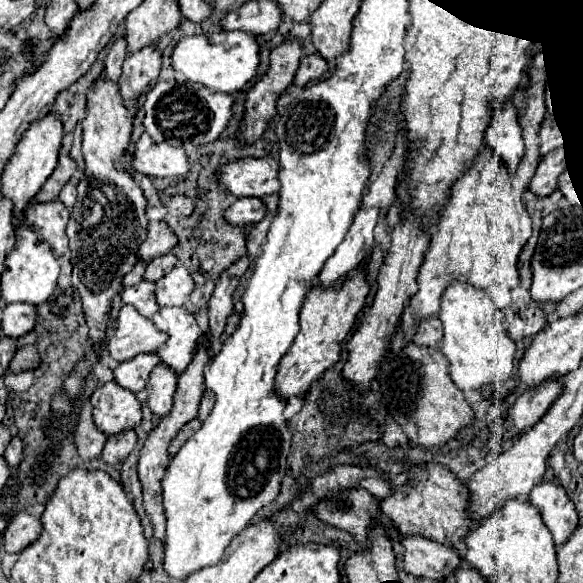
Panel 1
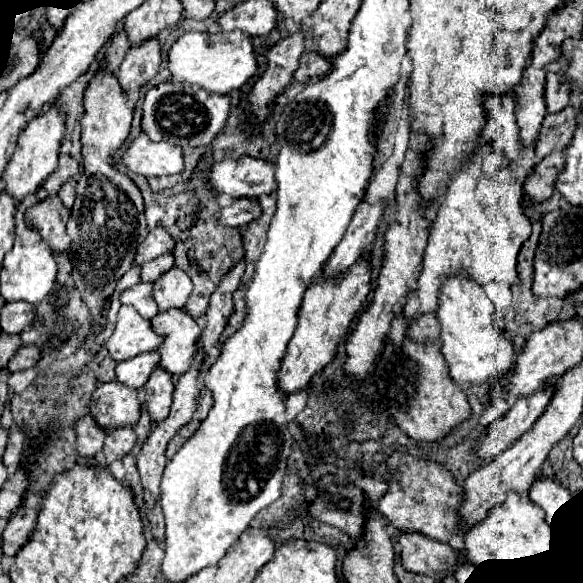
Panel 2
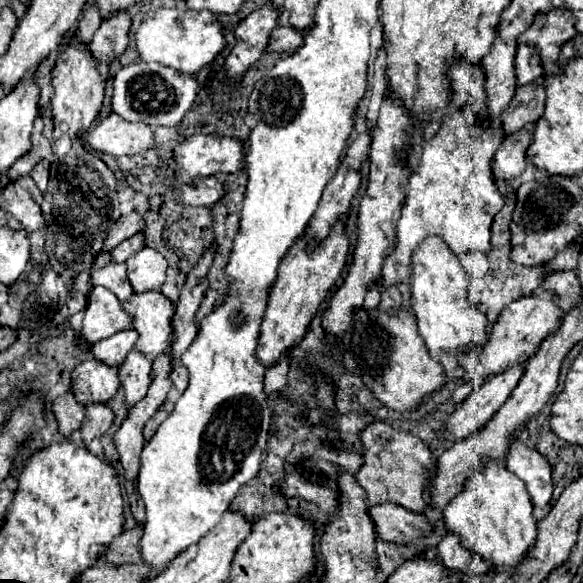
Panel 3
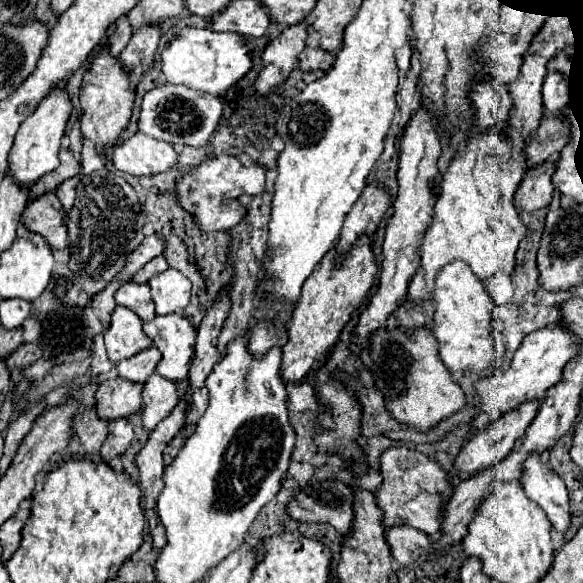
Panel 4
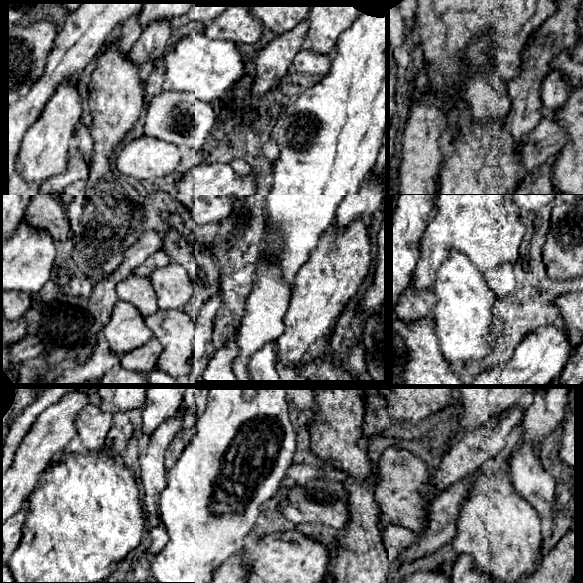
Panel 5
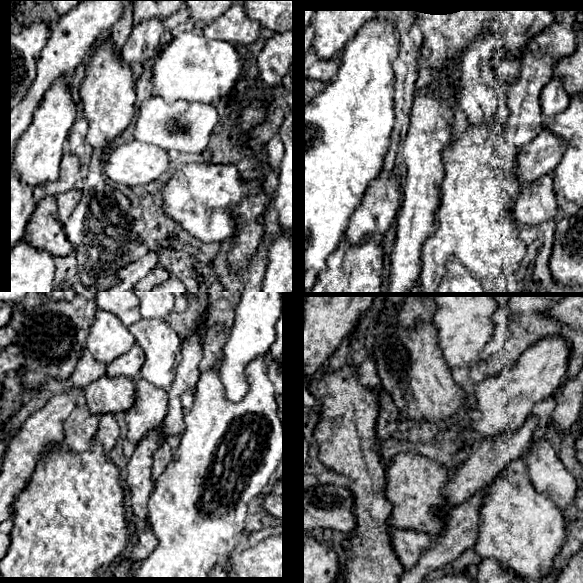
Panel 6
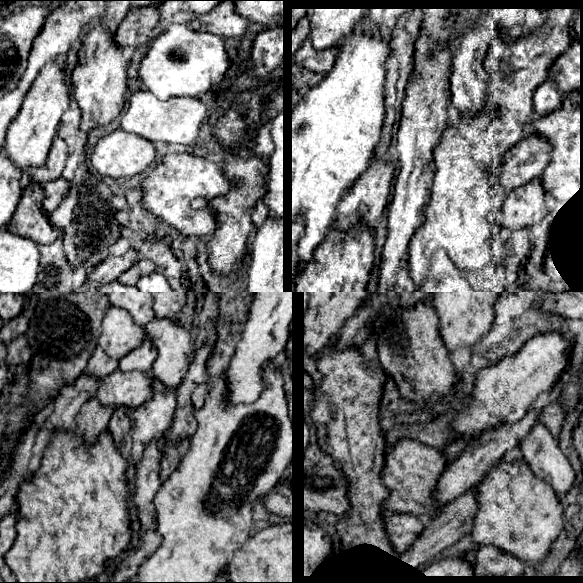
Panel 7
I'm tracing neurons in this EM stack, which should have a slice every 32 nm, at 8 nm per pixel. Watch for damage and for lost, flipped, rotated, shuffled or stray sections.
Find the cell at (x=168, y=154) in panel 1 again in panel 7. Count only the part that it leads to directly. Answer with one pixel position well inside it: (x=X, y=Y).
(x=121, y=155)

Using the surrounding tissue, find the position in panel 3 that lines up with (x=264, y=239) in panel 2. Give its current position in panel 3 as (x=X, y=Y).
(x=238, y=216)

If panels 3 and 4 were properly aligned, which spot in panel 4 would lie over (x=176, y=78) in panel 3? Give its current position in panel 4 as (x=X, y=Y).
(x=205, y=99)

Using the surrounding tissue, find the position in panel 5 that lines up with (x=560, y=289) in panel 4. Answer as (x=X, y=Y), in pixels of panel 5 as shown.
(x=563, y=284)

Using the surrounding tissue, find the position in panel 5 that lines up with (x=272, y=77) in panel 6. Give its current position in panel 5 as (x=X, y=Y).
(x=269, y=78)

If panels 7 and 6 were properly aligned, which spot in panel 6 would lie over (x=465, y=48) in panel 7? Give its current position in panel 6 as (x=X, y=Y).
(x=470, y=50)

